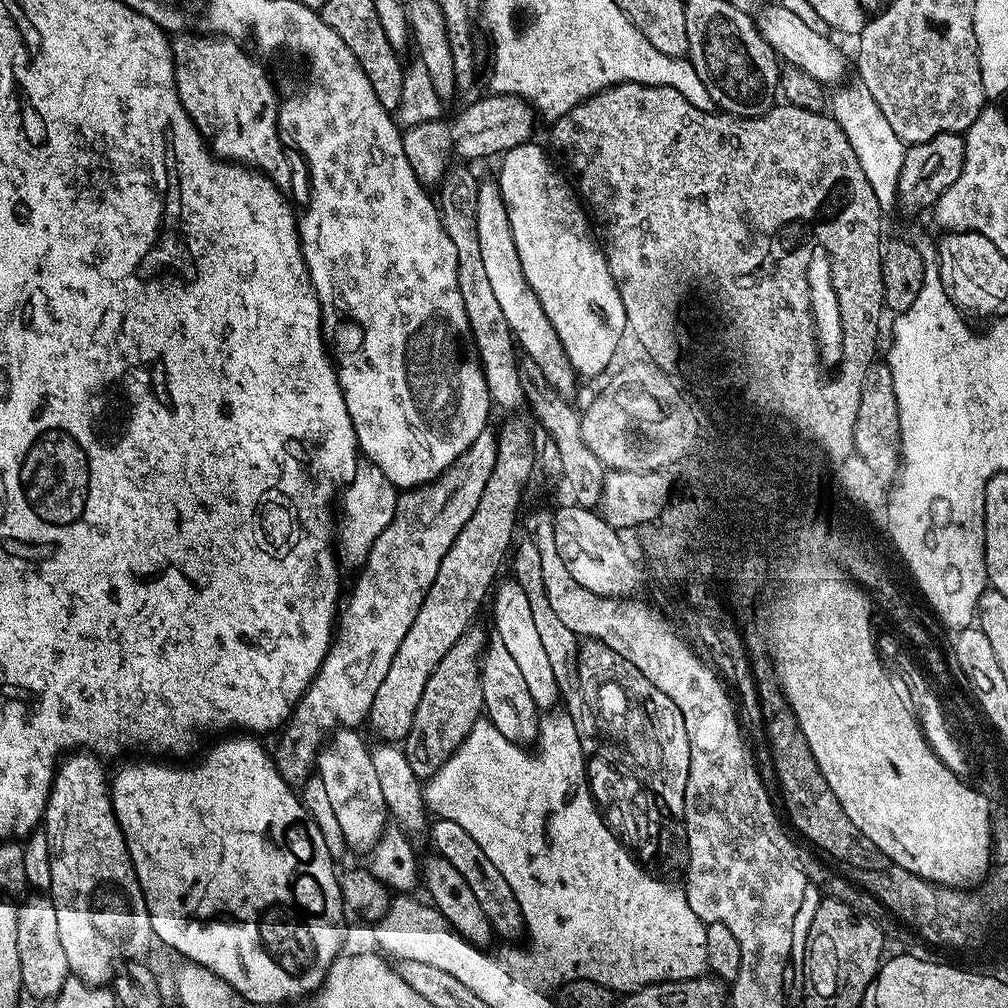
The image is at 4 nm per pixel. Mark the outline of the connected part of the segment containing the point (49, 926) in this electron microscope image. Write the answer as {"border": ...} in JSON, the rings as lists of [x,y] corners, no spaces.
{"border":[[[34,894],[24,904],[19,905],[18,916],[18,956],[21,959],[23,991],[46,1002],[61,992],[62,986],[70,978],[70,968],[65,955],[56,911],[49,895]]]}

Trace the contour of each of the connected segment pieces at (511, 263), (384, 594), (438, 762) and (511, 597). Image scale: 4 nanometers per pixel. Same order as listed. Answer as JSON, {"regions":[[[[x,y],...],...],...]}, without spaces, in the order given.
{"regions":[[[[496,182],[481,183],[478,190],[478,246],[482,246],[482,263],[486,269],[490,287],[494,289],[498,307],[502,310],[502,315],[506,317],[513,341],[518,345],[519,351],[521,353],[524,351],[523,355],[537,364],[545,374],[546,381],[557,394],[571,397],[571,392],[575,390],[578,383],[578,377],[572,371],[572,363],[566,358],[564,347],[554,326],[550,326],[550,318],[546,318],[534,290],[530,290],[522,274],[506,206],[502,202],[499,183]]],[[[485,430],[471,446],[431,484],[422,484],[417,488],[405,489],[397,495],[394,518],[390,520],[382,534],[375,539],[370,554],[362,565],[361,574],[352,590],[348,604],[338,618],[333,643],[315,675],[311,686],[296,704],[285,727],[285,734],[274,750],[276,767],[285,781],[291,784],[301,783],[314,770],[315,760],[324,742],[326,732],[333,731],[337,726],[356,728],[367,719],[374,696],[382,686],[394,654],[402,644],[414,617],[421,609],[434,577],[438,574],[442,558],[453,545],[454,539],[462,530],[462,526],[470,520],[474,510],[478,508],[482,492],[490,480],[494,466],[497,464],[497,448],[499,437],[494,437],[490,430]]],[[[464,632],[462,638],[458,638],[445,657],[438,662],[426,682],[422,699],[414,712],[411,730],[402,742],[404,757],[419,780],[427,780],[433,776],[450,759],[483,713],[480,662],[487,641],[487,634],[482,632]]],[[[507,578],[508,580],[501,579],[499,583],[495,585],[494,595],[490,600],[490,608],[492,604],[492,616],[496,622],[496,632],[494,632],[495,639],[501,640],[506,645],[506,650],[514,658],[514,663],[518,665],[520,671],[520,677],[524,679],[527,685],[527,689],[530,690],[530,695],[536,706],[540,710],[545,708],[551,700],[554,702],[560,700],[560,691],[558,690],[558,682],[554,682],[554,670],[550,666],[550,661],[546,650],[542,647],[539,635],[532,620],[530,611],[530,602],[526,599],[526,594],[522,591],[522,586],[518,586],[518,582],[515,578]]]]}

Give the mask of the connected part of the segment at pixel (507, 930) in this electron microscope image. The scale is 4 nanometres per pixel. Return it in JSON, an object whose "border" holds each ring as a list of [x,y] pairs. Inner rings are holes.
{"border":[[[436,818],[431,821],[430,833],[432,832],[432,844],[435,851],[442,858],[446,858],[446,862],[450,862],[450,866],[454,866],[454,870],[458,870],[458,874],[462,874],[462,878],[466,878],[466,883],[470,886],[470,891],[474,893],[478,906],[482,906],[482,914],[492,924],[493,933],[499,937],[508,939],[508,942],[516,942],[520,936],[525,933],[524,916],[521,913],[521,906],[514,898],[514,890],[510,890],[510,884],[506,882],[506,878],[502,878],[502,874],[498,871],[498,866],[494,862],[490,862],[490,858],[486,858],[486,854],[482,851],[482,846],[478,846],[478,842],[474,838],[470,838],[470,834],[466,834],[466,830],[462,830],[462,826],[458,826],[458,822],[453,820],[445,820]]]}

